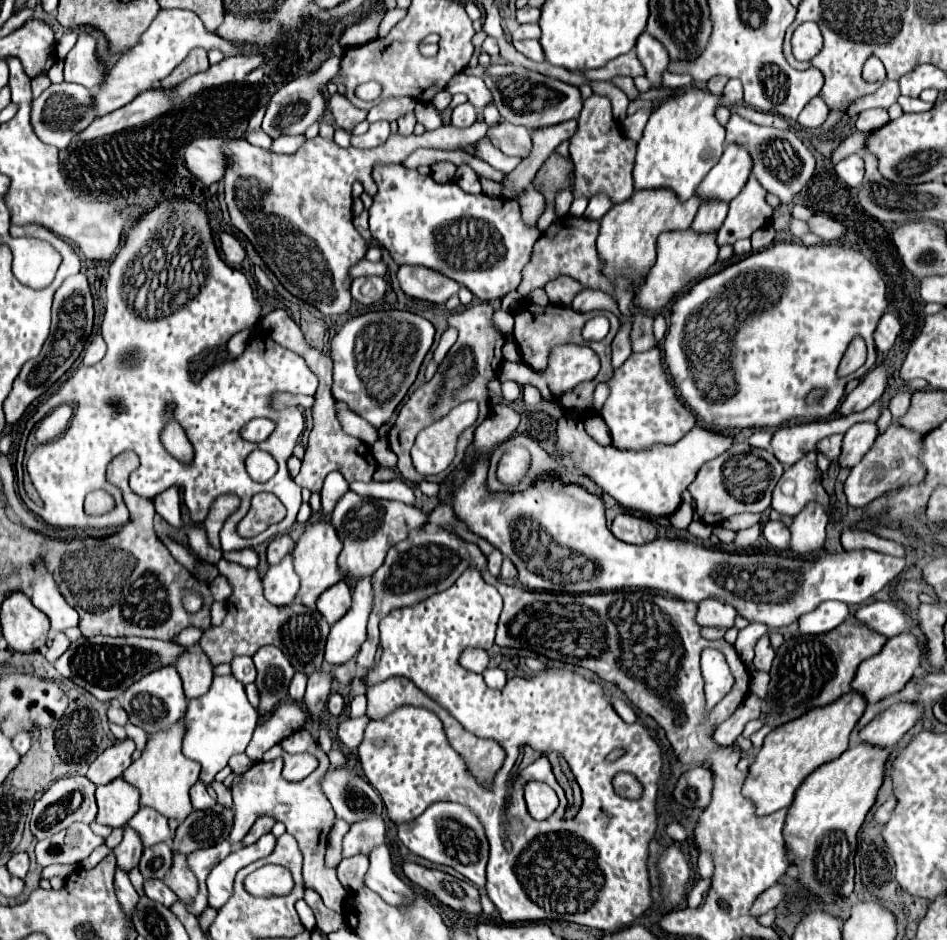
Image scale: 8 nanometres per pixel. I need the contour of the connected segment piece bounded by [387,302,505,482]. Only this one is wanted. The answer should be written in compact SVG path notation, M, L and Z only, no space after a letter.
M483 302L479 306L471 306L465 312L459 314L451 314L449 316L449 326L453 326L455 330L459 330L459 338L457 342L451 346L449 356L445 356L445 360L439 364L437 374L423 384L423 388L419 388L401 408L395 426L391 428L387 440L391 450L397 454L397 470L403 478L411 480L411 482L419 482L423 480L423 476L413 468L411 462L411 448L415 442L415 436L419 430L423 430L425 426L429 426L431 422L443 418L453 406L465 402L465 400L475 400L479 406L479 415L475 424L466 429L459 437L455 461L443 472L445 472L445 479L450 473L458 467L465 457L466 449L472 444L474 439L474 431L483 422L485 416L489 414L489 402L487 402L487 382L499 372L499 366L503 362L503 354L501 348L505 344L505 336L495 328L493 322L493 306Z

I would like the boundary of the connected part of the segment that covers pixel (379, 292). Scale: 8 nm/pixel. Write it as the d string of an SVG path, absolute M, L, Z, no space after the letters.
M365 276L365 278L355 278L351 282L351 296L353 300L369 306L377 300L381 300L385 294L385 280L379 276Z

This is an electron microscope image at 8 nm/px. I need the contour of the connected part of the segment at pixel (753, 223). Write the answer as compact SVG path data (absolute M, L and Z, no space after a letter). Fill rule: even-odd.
M751 176L745 188L729 202L729 214L719 228L717 242L735 244L739 238L749 238L755 230L763 228L773 216L773 208L765 204L763 186Z

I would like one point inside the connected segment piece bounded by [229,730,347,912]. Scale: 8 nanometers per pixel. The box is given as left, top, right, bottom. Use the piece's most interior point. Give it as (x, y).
(301, 806)

